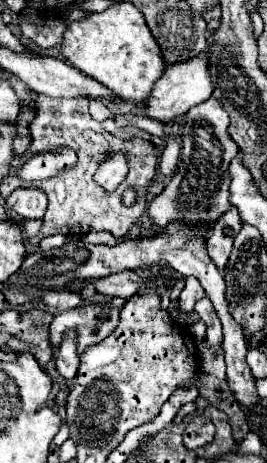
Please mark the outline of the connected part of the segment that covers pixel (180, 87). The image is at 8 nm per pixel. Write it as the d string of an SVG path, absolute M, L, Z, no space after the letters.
M206 53L188 59L184 63L176 63L176 65L168 65L162 73L162 77L156 81L156 85L152 87L152 93L146 101L146 117L156 119L160 123L170 123L174 121L178 115L184 115L190 107L206 101L212 95L212 81L210 81L210 73L208 73L208 57Z

